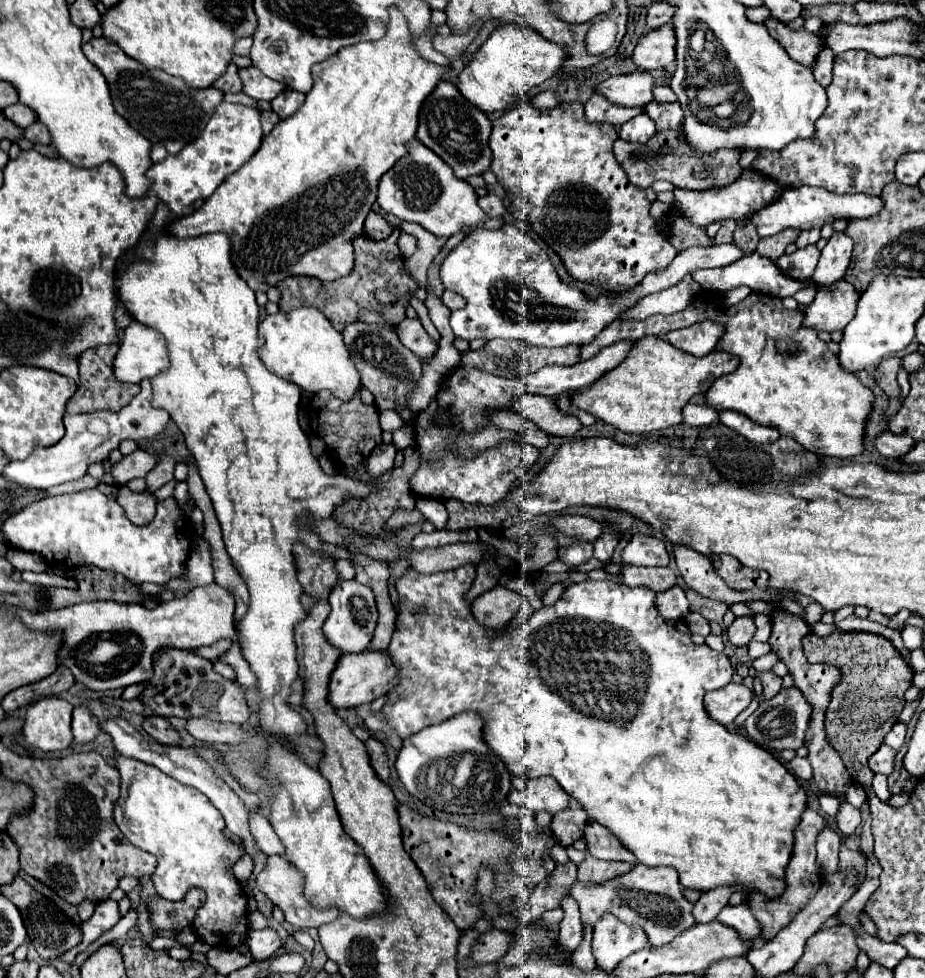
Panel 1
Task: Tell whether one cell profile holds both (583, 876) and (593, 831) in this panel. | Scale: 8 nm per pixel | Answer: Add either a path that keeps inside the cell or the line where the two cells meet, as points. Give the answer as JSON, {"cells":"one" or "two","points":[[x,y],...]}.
{"cells":"two","points":[[587,851],[590,854],[592,854],[593,857],[601,858],[605,861],[636,862]]}

